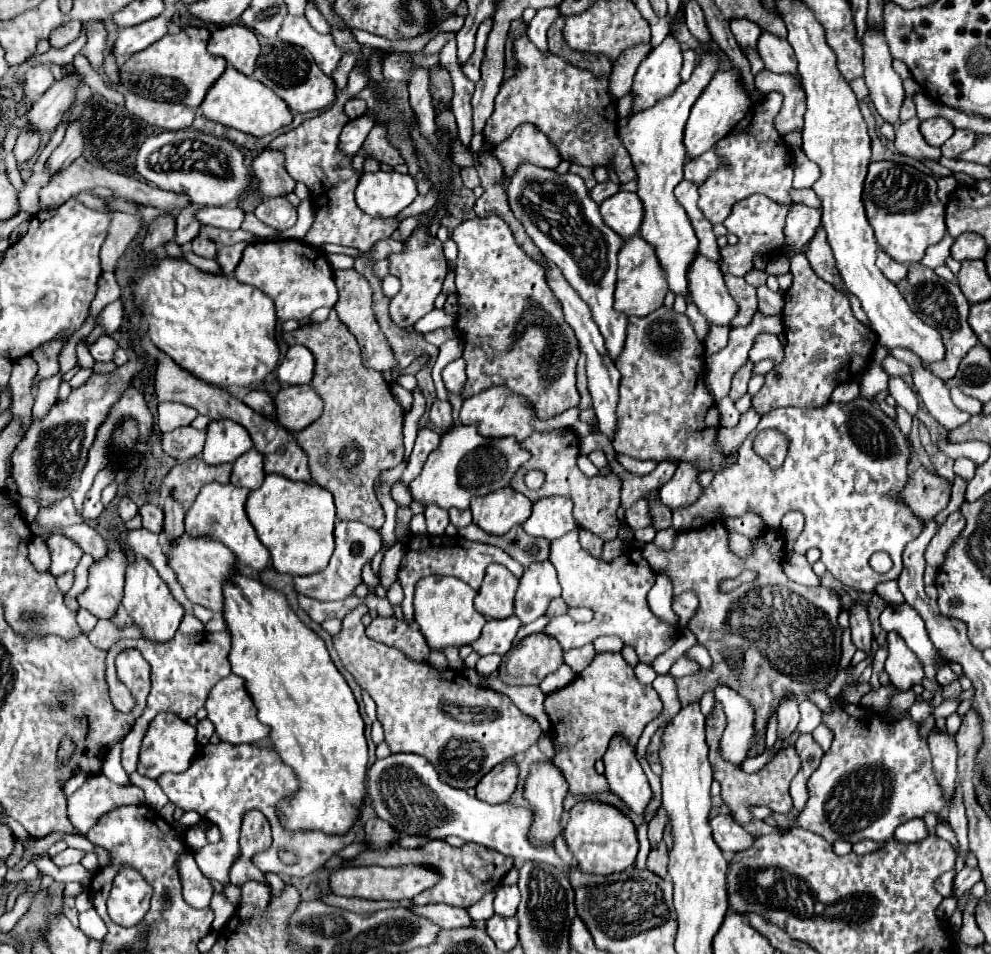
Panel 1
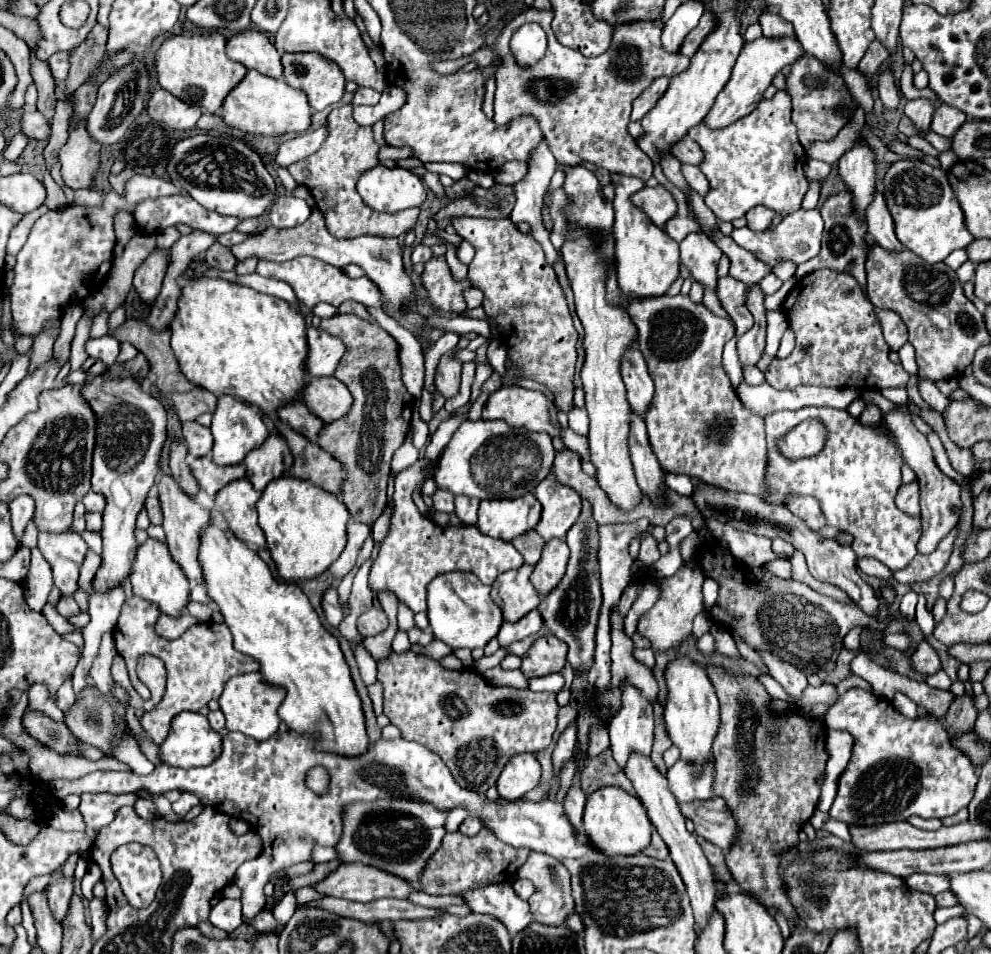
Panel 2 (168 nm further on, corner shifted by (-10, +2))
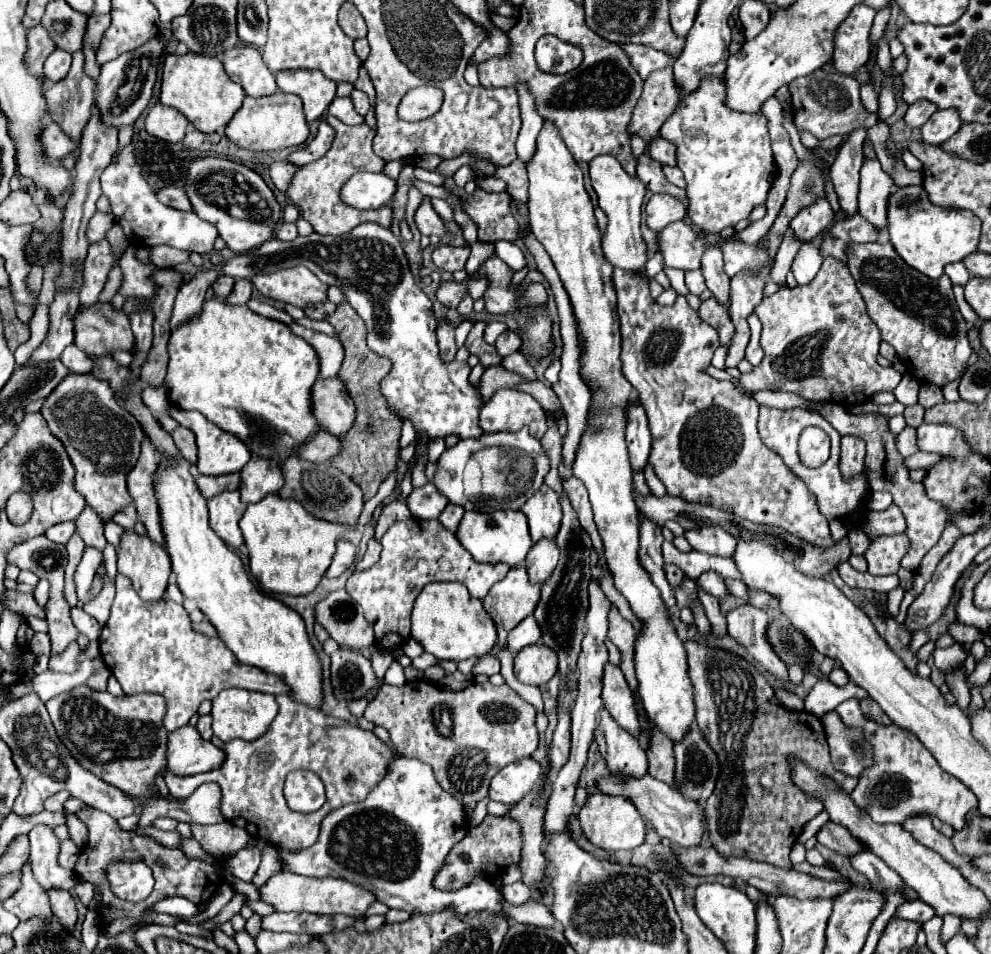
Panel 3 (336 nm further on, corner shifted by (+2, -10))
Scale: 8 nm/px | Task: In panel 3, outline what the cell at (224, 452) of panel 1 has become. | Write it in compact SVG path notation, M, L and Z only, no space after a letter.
M171 408L169 416L195 432L199 448L197 470L201 474L231 474L239 472L249 462L251 454L245 444L241 444L233 434L223 432L213 422L205 420L205 416L199 412Z

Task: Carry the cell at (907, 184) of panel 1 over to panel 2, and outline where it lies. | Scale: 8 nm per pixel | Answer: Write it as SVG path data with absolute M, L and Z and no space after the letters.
M923 160L893 162L883 176L881 194L893 216L899 242L921 256L925 262L943 262L953 250L967 248L967 244L973 240L965 228L961 206L949 186L947 172L943 168L933 168Z

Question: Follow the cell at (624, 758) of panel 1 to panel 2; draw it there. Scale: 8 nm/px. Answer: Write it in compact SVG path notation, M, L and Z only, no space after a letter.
M625 686L621 714L609 722L611 752L621 770L625 770L629 756L651 754L653 726L653 706L647 700L641 700L641 694L635 688Z

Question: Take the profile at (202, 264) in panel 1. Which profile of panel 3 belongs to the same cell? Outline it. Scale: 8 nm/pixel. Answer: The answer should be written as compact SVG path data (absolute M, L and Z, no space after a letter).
M291 324L291 332L303 340L307 340L317 356L319 356L319 362L321 362L321 370L319 370L319 376L321 378L333 378L337 376L339 372L339 366L343 362L343 344L333 338L333 336L327 336L327 334L321 334L321 332L315 332L311 328L305 328L301 324Z

